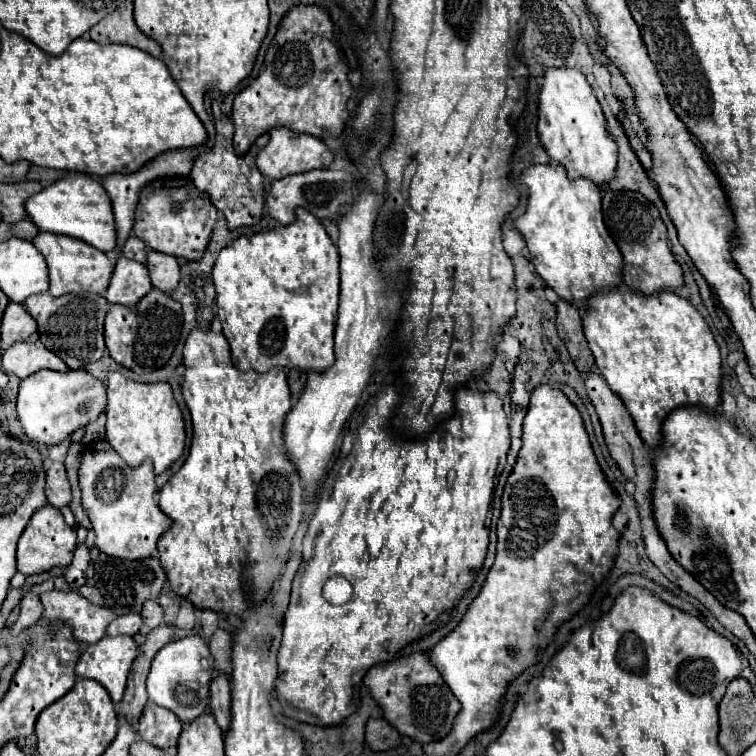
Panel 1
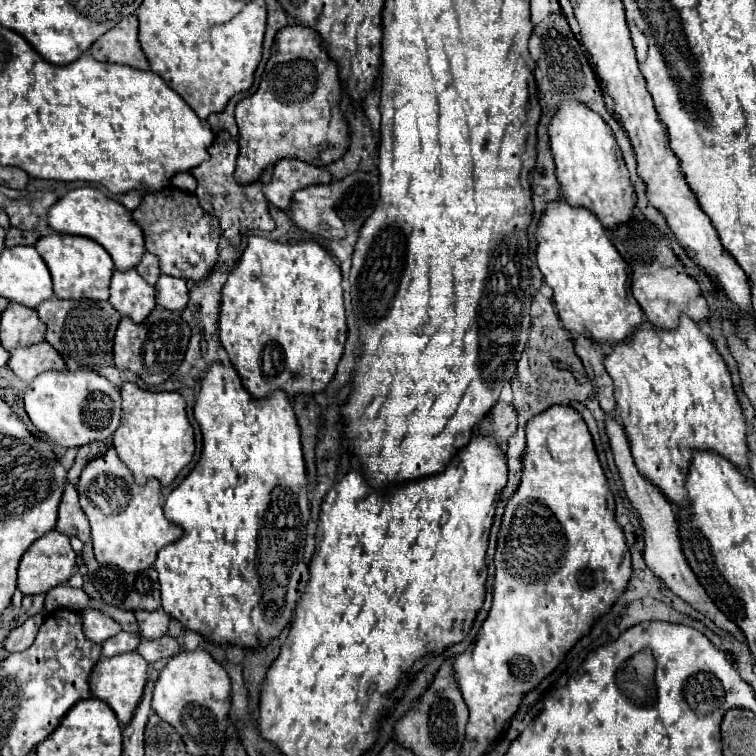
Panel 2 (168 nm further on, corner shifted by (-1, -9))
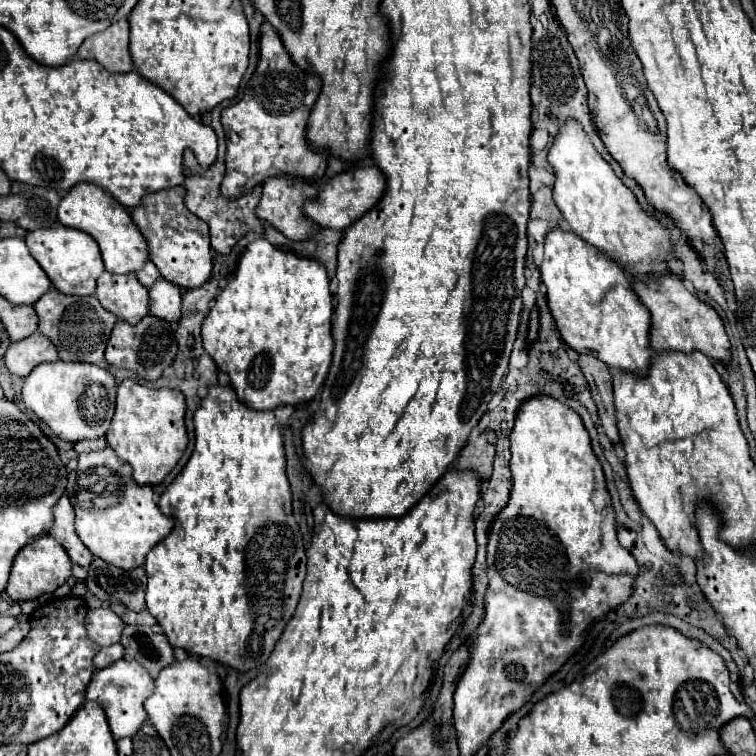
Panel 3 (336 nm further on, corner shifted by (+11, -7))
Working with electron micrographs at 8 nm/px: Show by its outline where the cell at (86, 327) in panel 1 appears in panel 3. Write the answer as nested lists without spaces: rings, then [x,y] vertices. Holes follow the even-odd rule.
[[[50,288],[34,304],[34,310],[40,320],[38,330],[52,340],[60,360],[90,362],[90,364],[100,364],[104,360],[106,342],[118,318],[108,310],[104,310],[96,296],[66,296],[66,294],[60,294],[56,288]]]

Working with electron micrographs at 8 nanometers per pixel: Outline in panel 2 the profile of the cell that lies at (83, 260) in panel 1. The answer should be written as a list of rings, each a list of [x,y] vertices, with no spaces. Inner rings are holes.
[[[50,232],[48,236],[42,236],[36,242],[36,250],[52,274],[54,294],[58,298],[62,300],[70,300],[70,298],[108,300],[108,286],[114,274],[114,262],[100,244],[96,244],[94,240],[88,240],[86,236],[68,236],[60,232]]]

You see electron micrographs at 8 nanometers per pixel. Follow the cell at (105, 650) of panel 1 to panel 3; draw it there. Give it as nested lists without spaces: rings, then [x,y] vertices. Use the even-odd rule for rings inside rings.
[[[116,660],[106,668],[94,670],[92,680],[86,688],[86,700],[94,700],[104,708],[116,740],[124,736],[134,736],[136,730],[140,730],[146,720],[146,710],[142,708],[142,702],[144,698],[148,698],[148,694],[152,694],[152,678],[148,676],[148,670],[136,660]]]

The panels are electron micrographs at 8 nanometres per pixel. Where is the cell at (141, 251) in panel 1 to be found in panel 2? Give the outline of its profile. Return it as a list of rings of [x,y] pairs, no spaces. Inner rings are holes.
[[[144,254],[144,258],[142,258],[142,262],[138,264],[138,268],[136,268],[136,272],[148,282],[148,284],[156,284],[158,282],[158,278],[160,278],[160,266],[158,266],[158,258],[156,256],[152,256],[152,254]]]

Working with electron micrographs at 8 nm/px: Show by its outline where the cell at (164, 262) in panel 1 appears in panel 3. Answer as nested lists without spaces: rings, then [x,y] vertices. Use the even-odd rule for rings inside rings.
[[[158,278],[150,288],[150,312],[168,322],[180,320],[180,288],[164,278]]]

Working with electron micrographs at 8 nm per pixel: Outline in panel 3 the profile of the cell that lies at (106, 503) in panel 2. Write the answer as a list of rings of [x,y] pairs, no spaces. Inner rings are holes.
[[[110,446],[78,456],[78,466],[68,474],[66,494],[76,510],[76,532],[84,546],[122,570],[142,566],[150,548],[164,540],[174,526],[174,520],[158,510],[152,488],[138,486],[132,480],[132,468]]]

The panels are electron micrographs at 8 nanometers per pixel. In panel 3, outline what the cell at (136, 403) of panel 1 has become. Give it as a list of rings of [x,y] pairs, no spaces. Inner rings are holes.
[[[126,378],[118,386],[116,394],[116,412],[112,424],[106,432],[108,446],[132,466],[132,476],[136,484],[160,484],[168,472],[176,466],[180,456],[186,450],[188,436],[184,426],[186,402],[184,394],[170,388],[146,388],[138,382]]]

